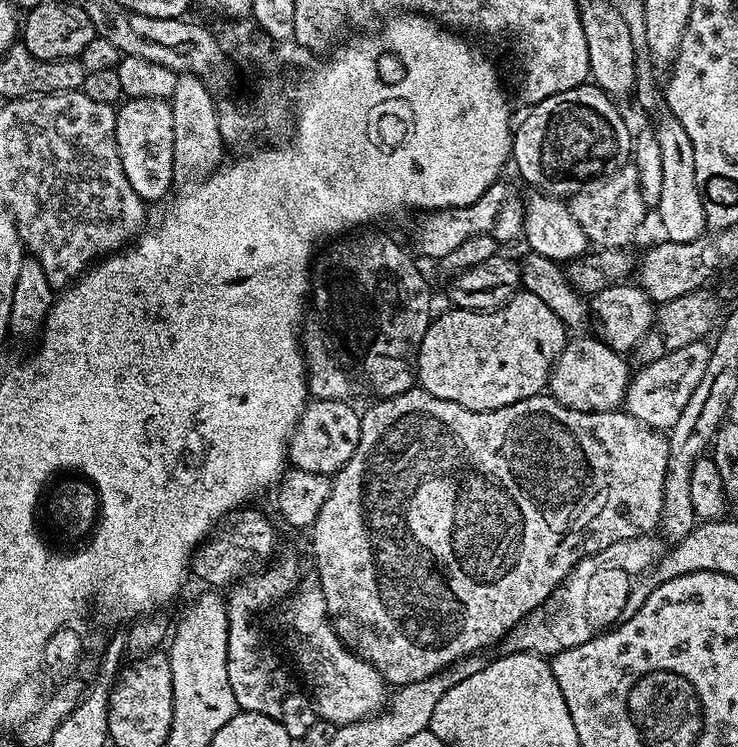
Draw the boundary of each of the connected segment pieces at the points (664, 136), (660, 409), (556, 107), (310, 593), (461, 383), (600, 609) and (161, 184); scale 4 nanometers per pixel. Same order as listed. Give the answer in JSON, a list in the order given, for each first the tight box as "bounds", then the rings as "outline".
[{"bounds":[632,48,708,242],"outline":[[[647,48],[637,49],[635,56],[635,86],[632,98],[654,120],[652,131],[658,138],[658,146],[662,155],[662,191],[656,211],[663,228],[665,237],[672,241],[682,242],[700,239],[708,228],[704,197],[697,184],[697,168],[694,162],[694,146],[691,145],[690,136],[681,120],[669,109],[665,100],[663,87],[656,80],[656,62],[652,58],[652,52]]]},{"bounds":[624,340,711,430],"outline":[[[695,340],[690,346],[682,346],[682,350],[674,350],[674,354],[647,361],[641,367],[644,369],[628,381],[628,392],[624,395],[627,412],[647,428],[670,430],[674,422],[678,422],[686,402],[690,402],[690,394],[694,394],[698,382],[702,382],[711,353],[711,347],[704,340]]]},{"bounds":[511,82,634,194],"outline":[[[589,82],[531,105],[524,121],[515,125],[511,163],[516,163],[526,183],[544,194],[567,193],[599,176],[620,171],[633,155],[634,132],[628,129],[616,104],[613,97]]]},{"bounds":[280,570,385,726],"outline":[[[308,570],[301,575],[296,591],[283,601],[280,610],[280,624],[285,628],[284,636],[292,647],[292,656],[304,675],[303,687],[321,721],[329,720],[332,726],[349,724],[365,720],[367,716],[385,707],[384,679],[380,677],[378,670],[374,670],[374,666],[370,666],[370,662],[355,656],[336,637],[336,631],[328,621],[326,602],[322,598],[320,579],[316,577],[315,571]]]},{"bounds":[414,291,566,412],"outline":[[[517,291],[516,295],[511,296],[505,304],[491,310],[477,310],[474,308],[458,308],[449,307],[449,312],[444,312],[433,319],[432,325],[426,330],[426,338],[422,338],[420,350],[416,354],[414,361],[414,372],[418,377],[419,387],[425,392],[434,394],[434,398],[446,398],[446,402],[458,402],[458,406],[466,406],[470,410],[478,410],[485,412],[486,410],[498,410],[502,406],[510,406],[519,400],[525,400],[531,396],[539,396],[548,387],[548,374],[552,371],[552,367],[556,365],[556,360],[562,354],[566,343],[566,329],[564,323],[554,314],[554,310],[550,310],[550,306],[546,306],[546,302],[542,302],[542,298],[538,298],[533,292]]]},{"bounds":[502,534,666,658],"outline":[[[645,534],[614,542],[606,550],[578,561],[556,591],[510,629],[502,641],[503,651],[533,652],[551,658],[607,631],[622,618],[633,577],[651,571],[665,551],[666,544],[661,537]]]},{"bounds":[116,98,174,201],"outline":[[[158,98],[125,99],[116,108],[116,145],[118,154],[122,158],[122,170],[126,170],[126,178],[130,186],[134,186],[134,194],[138,194],[144,201],[160,200],[168,191],[174,188],[174,133],[173,115],[168,100]]]}]

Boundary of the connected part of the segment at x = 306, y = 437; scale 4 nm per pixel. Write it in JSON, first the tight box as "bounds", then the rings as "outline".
{"bounds":[288,399,361,476],"outline":[[[311,399],[288,443],[289,463],[298,469],[333,476],[353,457],[361,433],[361,415],[343,400]]]}

